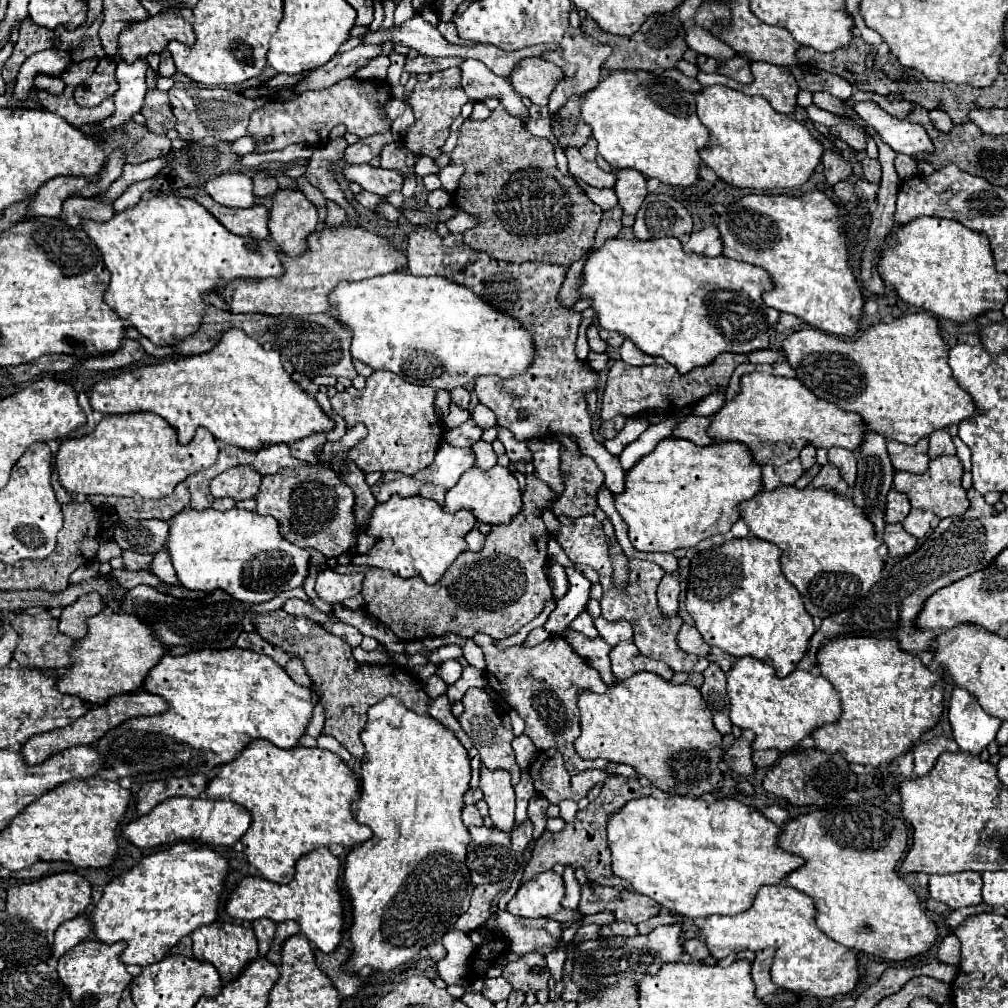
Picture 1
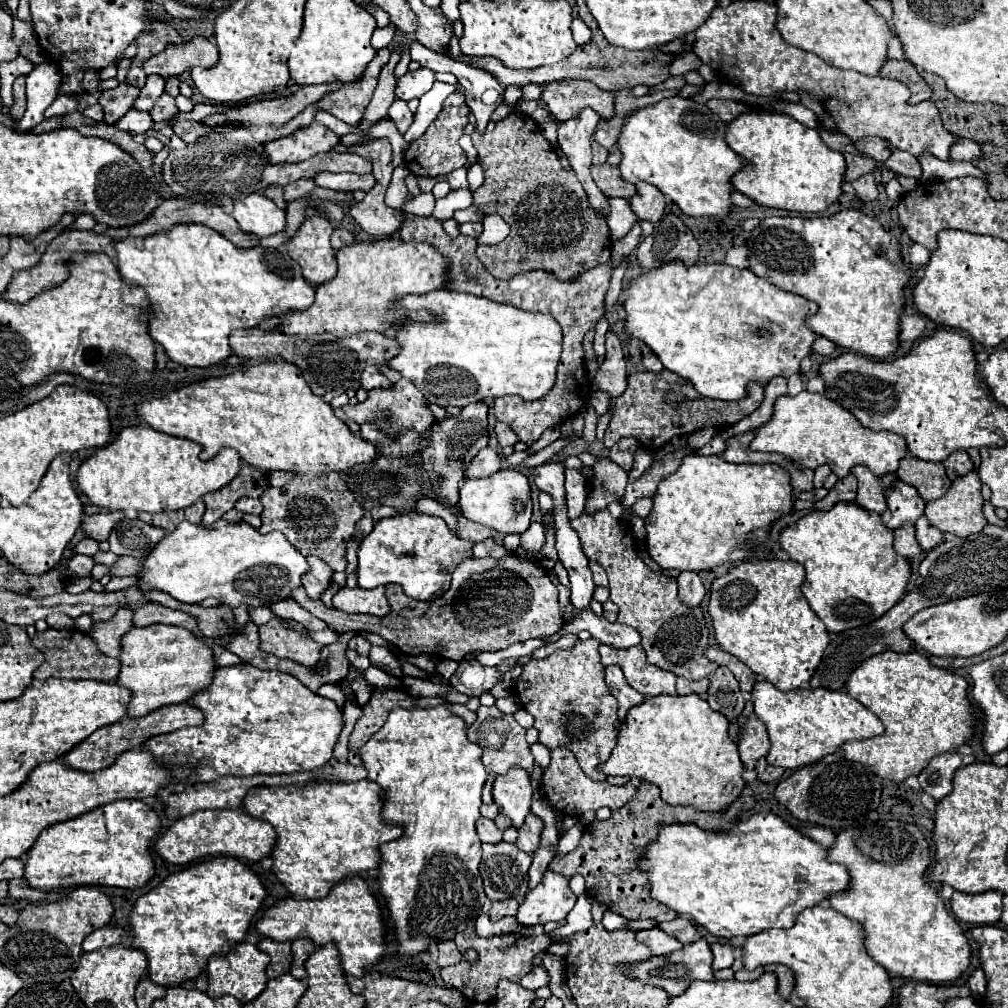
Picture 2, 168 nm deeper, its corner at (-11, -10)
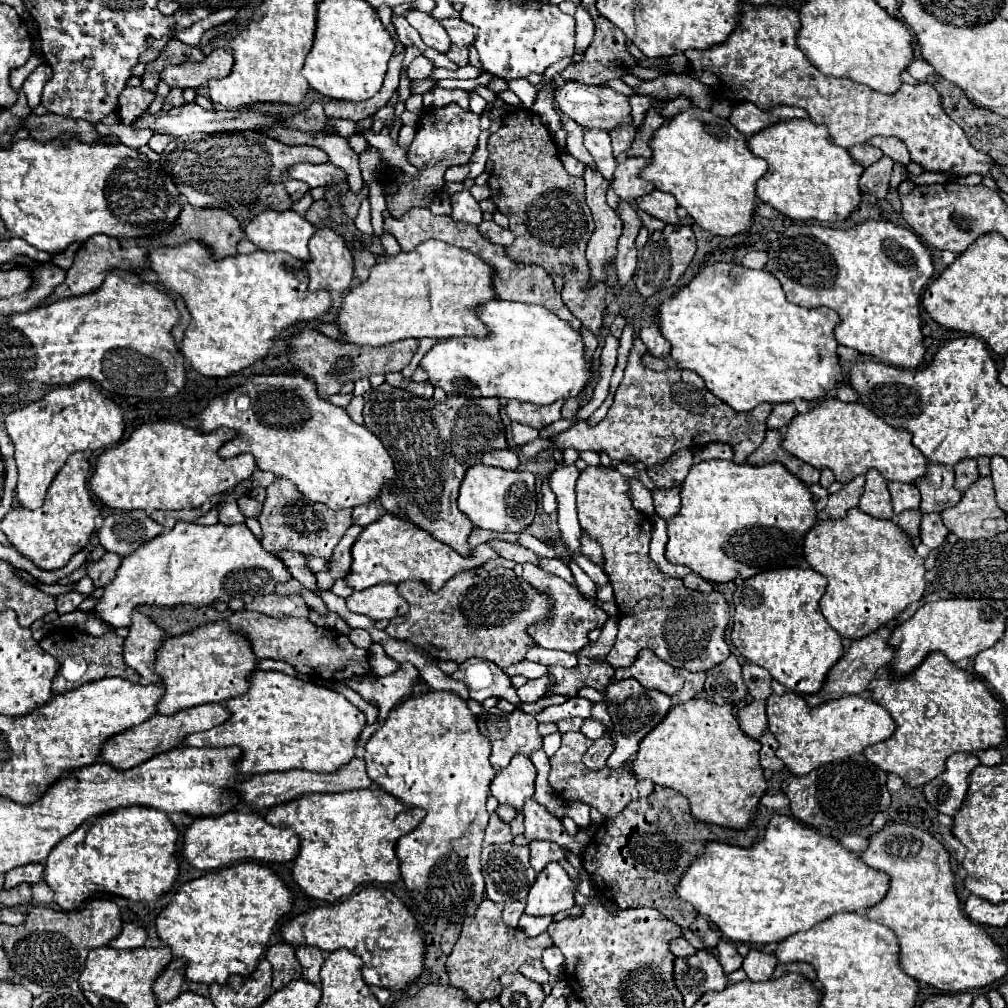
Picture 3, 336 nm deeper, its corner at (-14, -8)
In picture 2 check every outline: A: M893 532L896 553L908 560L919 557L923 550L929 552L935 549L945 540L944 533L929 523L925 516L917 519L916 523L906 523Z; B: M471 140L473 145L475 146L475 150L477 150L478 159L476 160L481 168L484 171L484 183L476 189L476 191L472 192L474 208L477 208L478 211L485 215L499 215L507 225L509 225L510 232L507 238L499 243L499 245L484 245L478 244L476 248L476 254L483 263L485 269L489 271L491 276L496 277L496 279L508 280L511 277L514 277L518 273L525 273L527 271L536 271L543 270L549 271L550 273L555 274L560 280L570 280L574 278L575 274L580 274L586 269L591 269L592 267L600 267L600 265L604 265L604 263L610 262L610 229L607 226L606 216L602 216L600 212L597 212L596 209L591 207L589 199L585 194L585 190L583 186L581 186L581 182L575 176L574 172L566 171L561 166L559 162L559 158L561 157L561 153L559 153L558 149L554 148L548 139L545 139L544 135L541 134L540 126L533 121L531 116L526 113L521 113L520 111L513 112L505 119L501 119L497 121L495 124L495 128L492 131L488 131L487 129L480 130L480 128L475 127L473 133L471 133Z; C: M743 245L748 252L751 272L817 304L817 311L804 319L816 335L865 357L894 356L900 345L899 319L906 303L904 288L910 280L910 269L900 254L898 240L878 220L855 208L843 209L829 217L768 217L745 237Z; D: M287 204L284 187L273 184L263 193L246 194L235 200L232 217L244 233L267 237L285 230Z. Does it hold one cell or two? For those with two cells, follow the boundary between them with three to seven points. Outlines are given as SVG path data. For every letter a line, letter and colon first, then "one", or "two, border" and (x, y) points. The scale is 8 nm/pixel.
A: two, border (914, 523), (916, 540), (923, 549)
B: one
C: one
D: two, border (262, 193), (274, 202), (285, 210)

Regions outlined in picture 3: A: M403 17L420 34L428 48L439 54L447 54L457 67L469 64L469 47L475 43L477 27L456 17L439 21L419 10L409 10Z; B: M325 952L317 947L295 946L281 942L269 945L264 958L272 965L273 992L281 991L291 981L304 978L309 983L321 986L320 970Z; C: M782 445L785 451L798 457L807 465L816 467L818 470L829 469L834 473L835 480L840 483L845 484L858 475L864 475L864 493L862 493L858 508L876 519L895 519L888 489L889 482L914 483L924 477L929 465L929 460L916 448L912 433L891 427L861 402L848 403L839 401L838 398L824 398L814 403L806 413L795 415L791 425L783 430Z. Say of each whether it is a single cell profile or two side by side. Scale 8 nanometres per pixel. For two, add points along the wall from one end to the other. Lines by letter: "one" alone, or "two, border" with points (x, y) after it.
A: two, border (441, 21), (440, 23), (451, 43), (447, 54)
B: two, border (295, 948), (294, 953), (301, 966), (302, 977)
C: two, border (865, 476), (870, 469), (875, 469), (888, 482)

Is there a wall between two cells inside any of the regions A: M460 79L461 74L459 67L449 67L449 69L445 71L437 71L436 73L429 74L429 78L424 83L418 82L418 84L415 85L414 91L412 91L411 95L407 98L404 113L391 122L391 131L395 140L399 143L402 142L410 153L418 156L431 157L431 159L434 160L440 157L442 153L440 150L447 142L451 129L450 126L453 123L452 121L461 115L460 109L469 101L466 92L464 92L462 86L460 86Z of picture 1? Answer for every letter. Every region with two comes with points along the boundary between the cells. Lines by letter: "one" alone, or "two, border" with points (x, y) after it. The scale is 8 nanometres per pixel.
A: two, border (407, 102), (414, 119), (413, 123), (405, 131), (402, 141)

